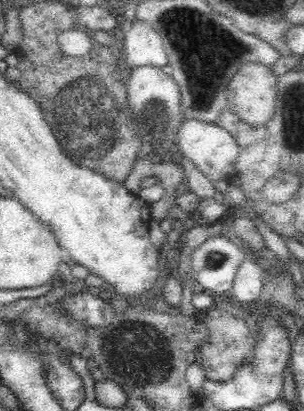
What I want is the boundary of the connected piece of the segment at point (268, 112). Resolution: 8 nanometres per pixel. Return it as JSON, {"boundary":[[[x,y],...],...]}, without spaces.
{"boundary":[[[242,64],[227,88],[228,110],[255,128],[266,126],[274,116],[276,82],[269,66]]]}

